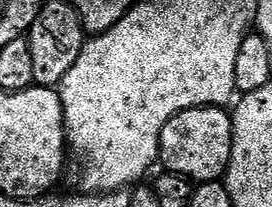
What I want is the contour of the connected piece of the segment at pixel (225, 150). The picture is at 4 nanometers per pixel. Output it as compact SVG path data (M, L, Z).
M227 107L182 110L162 126L159 163L163 171L184 176L196 184L223 181L228 174L231 153L232 117Z

